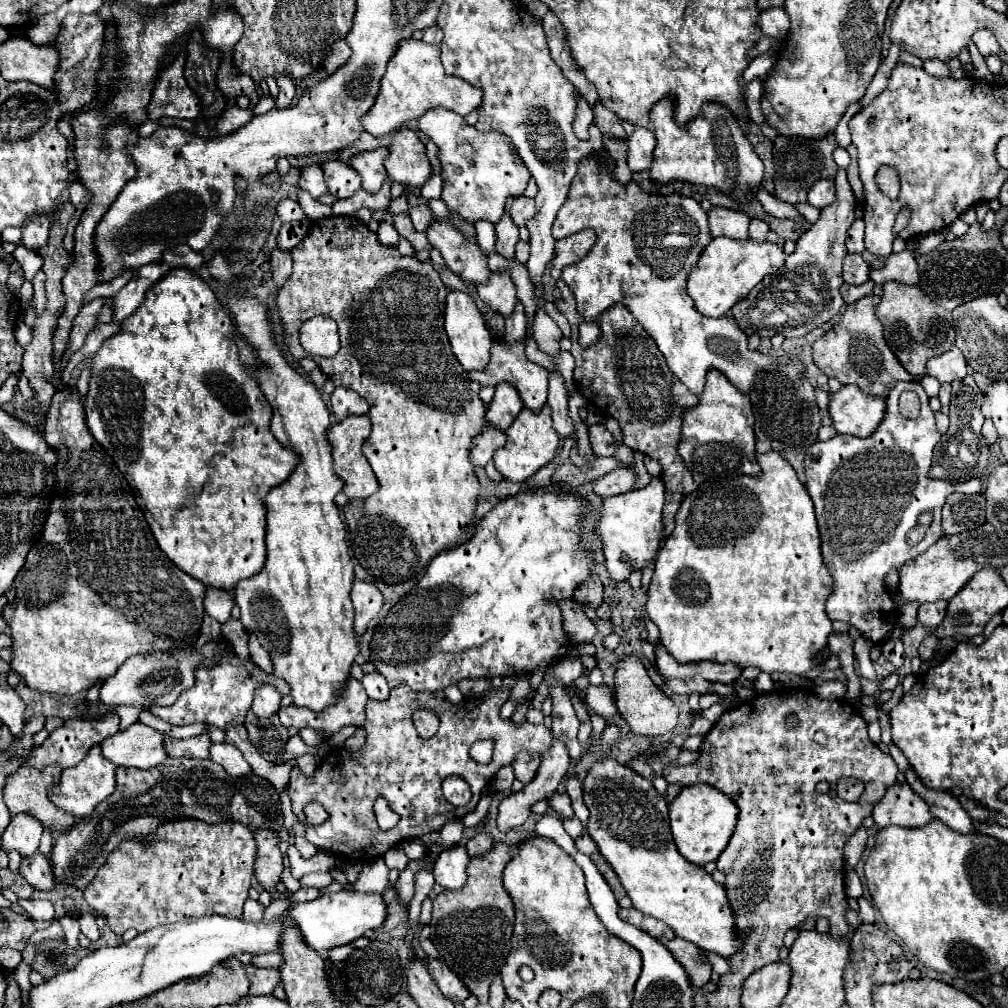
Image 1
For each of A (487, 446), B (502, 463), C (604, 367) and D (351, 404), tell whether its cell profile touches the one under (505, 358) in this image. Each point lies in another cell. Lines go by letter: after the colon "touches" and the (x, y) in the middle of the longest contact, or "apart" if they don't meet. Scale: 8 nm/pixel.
A: apart
B: touches (533, 411)
C: apart
D: apart

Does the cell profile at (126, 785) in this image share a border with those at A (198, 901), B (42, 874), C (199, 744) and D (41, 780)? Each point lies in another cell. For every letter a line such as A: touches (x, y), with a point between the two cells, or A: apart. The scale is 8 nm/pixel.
A: touches (205, 821)
B: touches (53, 876)
C: touches (189, 757)
D: touches (66, 830)

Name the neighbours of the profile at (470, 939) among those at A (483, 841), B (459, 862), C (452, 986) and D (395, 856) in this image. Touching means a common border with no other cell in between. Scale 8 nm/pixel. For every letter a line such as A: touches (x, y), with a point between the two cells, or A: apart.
A: touches (483, 854)
B: touches (465, 881)
C: touches (455, 974)
D: apart

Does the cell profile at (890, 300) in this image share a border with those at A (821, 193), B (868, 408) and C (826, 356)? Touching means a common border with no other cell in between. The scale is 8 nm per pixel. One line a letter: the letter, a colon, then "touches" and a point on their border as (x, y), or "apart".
A: apart
B: apart
C: touches (887, 343)

